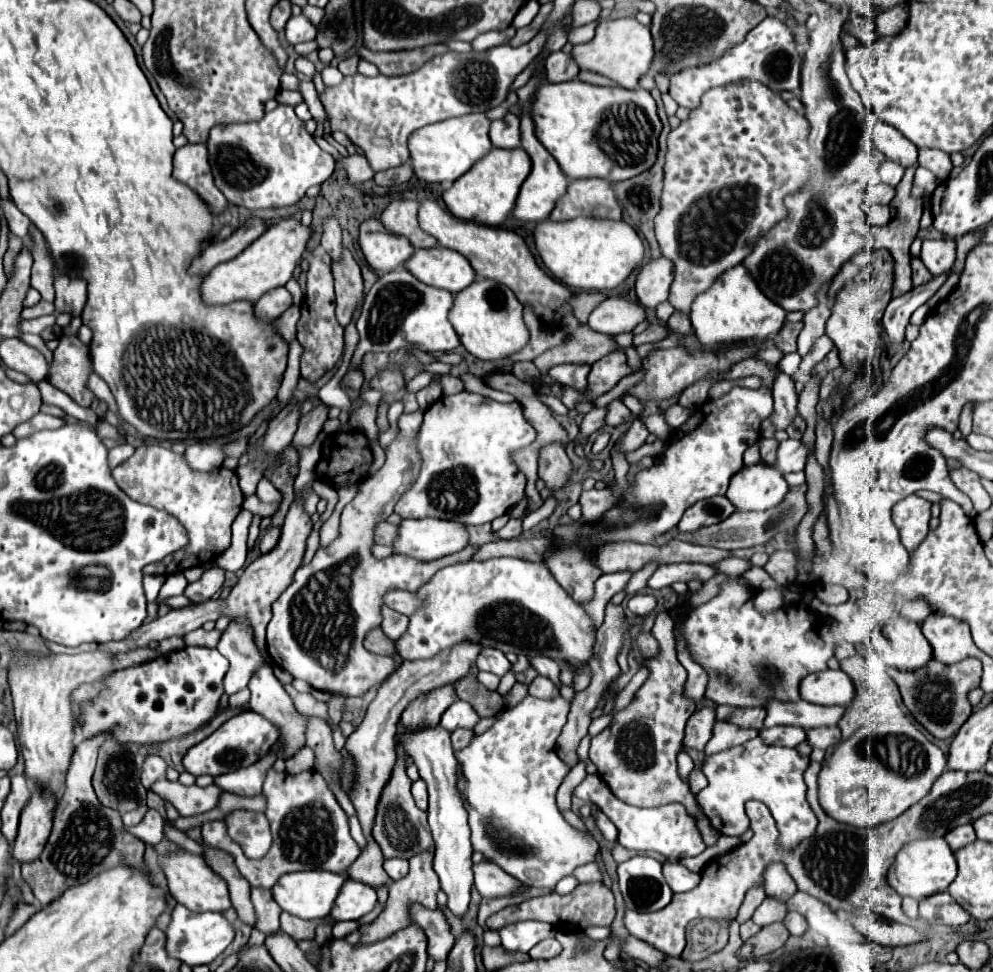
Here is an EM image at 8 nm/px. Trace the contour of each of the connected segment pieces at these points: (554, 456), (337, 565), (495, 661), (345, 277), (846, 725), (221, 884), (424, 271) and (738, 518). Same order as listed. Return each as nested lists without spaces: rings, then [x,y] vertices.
[[[553,443],[553,445],[547,445],[541,449],[539,477],[545,481],[545,485],[551,493],[565,487],[565,483],[571,477],[571,471],[573,471],[573,463],[559,443]]]
[[[423,409],[399,417],[395,441],[383,449],[383,467],[367,477],[353,501],[345,505],[339,519],[339,537],[327,547],[319,547],[307,567],[297,569],[293,583],[273,605],[273,619],[267,625],[267,653],[273,663],[289,671],[295,679],[307,681],[313,689],[353,697],[353,689],[369,689],[389,677],[397,669],[395,661],[369,653],[363,647],[363,639],[373,627],[381,625],[383,597],[391,589],[417,591],[439,571],[435,563],[423,563],[411,557],[377,559],[371,553],[375,525],[393,513],[399,497],[411,489],[419,475],[421,461],[419,449],[415,449],[415,437],[421,423]]]
[[[485,647],[479,653],[475,663],[477,663],[479,671],[489,671],[489,673],[495,673],[499,677],[503,677],[511,669],[511,663],[507,661],[507,657],[499,649],[493,649],[493,647]]]
[[[343,249],[343,261],[333,263],[335,293],[337,293],[337,321],[341,327],[347,327],[353,319],[355,309],[363,303],[363,279],[361,269],[347,249]]]
[[[857,655],[843,659],[841,669],[851,677],[855,685],[855,699],[847,707],[843,721],[839,721],[839,729],[843,733],[839,745],[831,747],[823,759],[823,767],[819,771],[817,781],[819,803],[823,811],[839,823],[847,823],[853,827],[877,827],[899,817],[911,805],[921,801],[929,793],[933,781],[945,771],[947,759],[943,751],[937,745],[933,745],[899,709],[897,685],[887,675],[887,669],[883,665],[873,667],[873,663],[869,663],[865,655]]]
[[[181,851],[175,855],[169,855],[161,861],[161,867],[167,875],[169,881],[169,891],[171,897],[185,905],[187,909],[195,911],[195,913],[205,913],[205,911],[215,911],[215,913],[225,913],[231,907],[229,901],[229,889],[227,883],[205,863],[203,857],[199,855],[191,855],[189,851]]]
[[[447,247],[419,249],[403,267],[425,285],[445,289],[453,295],[475,281],[475,271],[469,261]]]
[[[807,483],[789,489],[783,505],[777,505],[775,509],[765,509],[763,513],[759,513],[759,511],[747,511],[747,513],[735,511],[731,517],[727,517],[721,523],[697,529],[695,533],[679,533],[677,537],[679,537],[679,541],[687,541],[687,543],[695,543],[695,545],[711,545],[711,547],[719,547],[719,549],[727,549],[727,551],[763,545],[769,539],[773,539],[775,535],[787,533],[787,531],[795,529],[801,523],[801,519],[809,511],[805,495],[807,495]]]

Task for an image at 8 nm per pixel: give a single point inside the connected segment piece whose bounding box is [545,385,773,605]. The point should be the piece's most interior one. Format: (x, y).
(705, 452)

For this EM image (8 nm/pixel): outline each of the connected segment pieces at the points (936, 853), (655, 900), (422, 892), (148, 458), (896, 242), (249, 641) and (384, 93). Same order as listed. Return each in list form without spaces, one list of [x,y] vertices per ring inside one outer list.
[[[931,837],[931,839],[909,841],[907,847],[903,847],[895,855],[891,869],[887,871],[887,881],[901,897],[913,897],[913,899],[921,901],[935,893],[947,891],[947,887],[951,885],[955,875],[957,875],[957,863],[955,863],[953,851],[949,849],[947,841]]]
[[[637,855],[617,867],[619,889],[625,907],[633,911],[659,911],[669,901],[673,891],[663,879],[661,863],[647,855]]]
[[[419,853],[419,855],[411,857],[407,877],[403,877],[399,881],[393,881],[389,885],[389,899],[387,899],[387,905],[385,905],[383,913],[379,913],[379,917],[373,923],[359,927],[361,939],[355,945],[369,945],[369,943],[375,943],[375,941],[383,941],[383,937],[389,937],[391,933],[395,933],[399,929],[405,929],[411,923],[411,905],[413,903],[419,903],[427,909],[437,909],[435,895],[437,895],[439,889],[441,889],[439,887],[439,877],[433,871],[433,855],[431,853]]]
[[[141,445],[135,449],[135,455],[113,469],[113,477],[119,489],[123,489],[131,499],[175,515],[191,535],[187,547],[171,553],[163,561],[147,565],[143,569],[145,575],[173,575],[189,567],[205,565],[231,545],[231,523],[239,515],[243,503],[235,471],[217,467],[209,473],[199,473],[189,469],[183,455],[177,455],[167,447]]]
[[[913,165],[911,169],[905,169],[905,175],[901,179],[901,183],[895,187],[897,189],[897,195],[893,199],[893,207],[897,209],[897,215],[895,219],[891,219],[887,225],[883,227],[875,227],[871,229],[873,233],[873,239],[875,239],[875,249],[881,249],[885,247],[893,259],[895,259],[895,273],[893,273],[893,297],[899,297],[903,293],[909,293],[913,289],[913,283],[911,283],[911,255],[909,255],[909,247],[911,247],[911,241],[917,237],[917,231],[919,231],[919,221],[921,221],[921,213],[923,213],[923,203],[921,199],[917,197],[911,197],[911,187],[913,187],[913,175],[915,175],[915,169],[919,165]]]
[[[231,621],[219,639],[217,651],[229,659],[231,667],[223,679],[227,695],[247,687],[249,679],[257,673],[259,665],[267,665],[267,657],[255,645],[253,627]]]
[[[549,27],[521,47],[505,43],[487,51],[449,51],[439,57],[431,57],[431,61],[409,75],[365,77],[355,73],[343,77],[343,81],[335,87],[325,87],[319,101],[329,115],[331,133],[345,133],[353,145],[361,147],[373,171],[385,171],[409,161],[407,139],[415,129],[451,117],[485,113],[503,105],[511,83],[539,55],[547,39]]]

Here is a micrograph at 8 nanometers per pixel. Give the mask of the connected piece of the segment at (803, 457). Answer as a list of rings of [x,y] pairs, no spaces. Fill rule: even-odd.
[[[787,439],[787,441],[783,441],[783,443],[779,445],[775,467],[777,467],[781,473],[803,471],[809,453],[811,453],[811,449],[809,449],[807,445],[803,445],[801,439]]]

